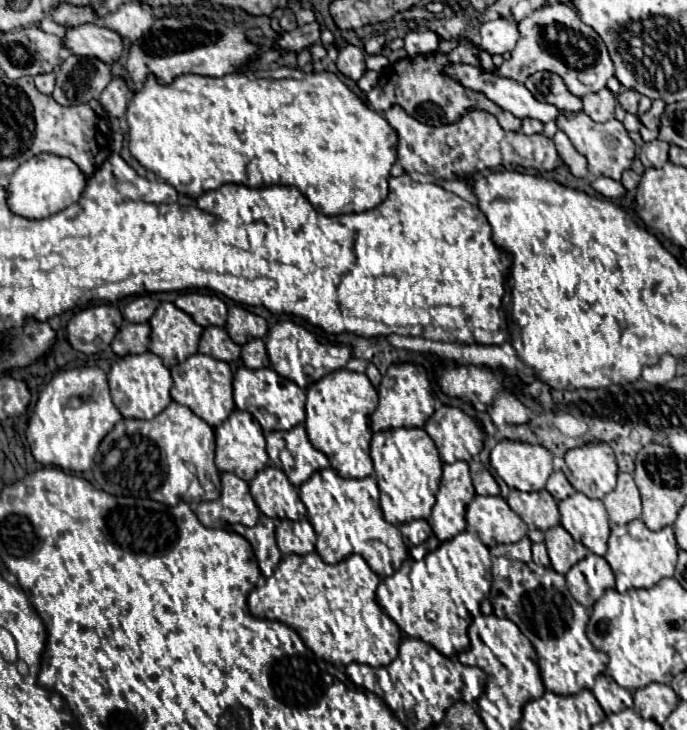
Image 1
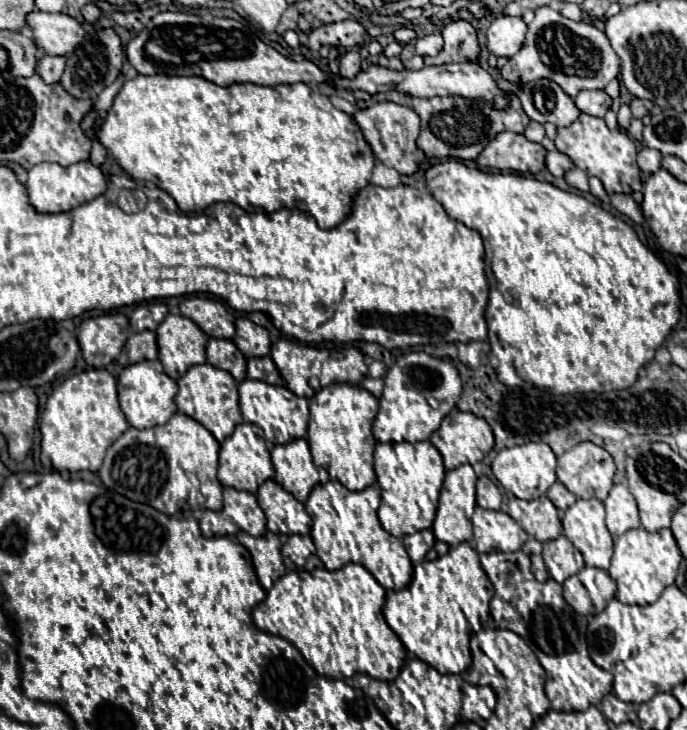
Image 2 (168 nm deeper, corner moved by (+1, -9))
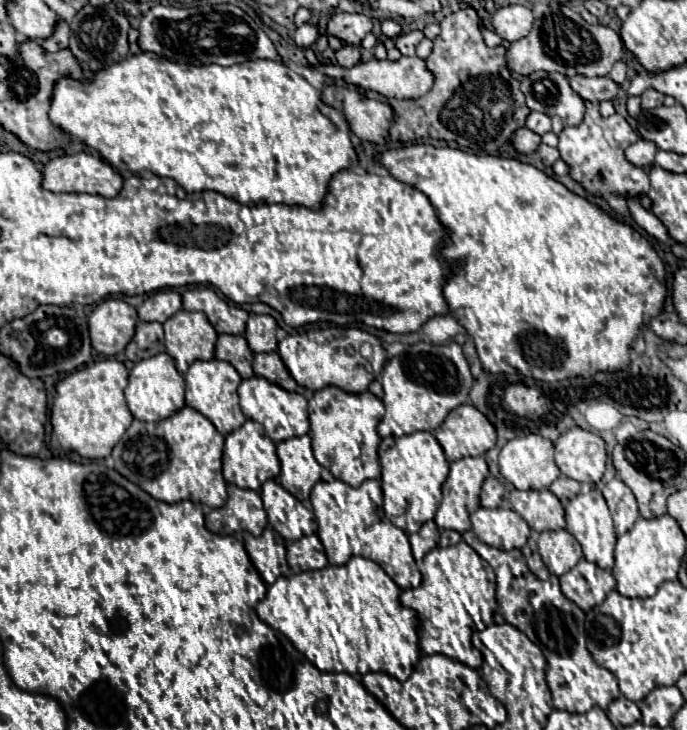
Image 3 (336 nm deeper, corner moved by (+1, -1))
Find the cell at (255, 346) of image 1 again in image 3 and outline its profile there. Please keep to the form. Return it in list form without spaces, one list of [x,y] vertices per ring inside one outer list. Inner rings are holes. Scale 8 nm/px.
[[[260,353],[260,355],[256,355],[254,357],[254,373],[258,377],[268,379],[270,383],[280,385],[286,391],[296,391],[296,387],[298,387],[298,383],[286,371],[278,353]]]

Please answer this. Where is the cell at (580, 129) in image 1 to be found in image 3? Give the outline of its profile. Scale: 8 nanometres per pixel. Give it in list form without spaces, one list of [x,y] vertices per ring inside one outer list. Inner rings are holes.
[[[586,101],[584,121],[576,127],[564,127],[558,139],[560,139],[558,143],[560,159],[568,165],[570,177],[578,181],[590,195],[602,199],[608,199],[610,195],[628,199],[628,197],[638,197],[648,193],[650,189],[648,175],[642,169],[630,165],[624,157],[624,149],[634,141],[638,141],[636,131],[628,125],[624,117],[620,115],[602,117],[598,113],[598,105]]]

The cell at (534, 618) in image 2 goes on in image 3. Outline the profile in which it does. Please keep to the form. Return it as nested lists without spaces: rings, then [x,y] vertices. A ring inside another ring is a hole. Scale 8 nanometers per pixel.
[[[466,531],[462,537],[494,569],[498,581],[500,613],[504,615],[504,619],[522,633],[526,633],[544,651],[547,661],[546,681],[552,693],[554,709],[586,713],[594,705],[598,705],[606,711],[608,705],[620,695],[618,681],[586,651],[584,611],[562,595],[558,577],[552,575],[548,581],[540,581],[538,577],[534,577],[534,573],[530,573],[530,569],[526,567],[526,559],[518,549],[504,551],[488,547],[478,541],[472,531]]]

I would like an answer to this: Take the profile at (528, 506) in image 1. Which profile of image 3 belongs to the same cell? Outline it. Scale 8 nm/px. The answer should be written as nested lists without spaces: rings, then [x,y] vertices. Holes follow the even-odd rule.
[[[512,489],[508,495],[510,507],[526,519],[534,531],[558,531],[566,527],[564,507],[550,489],[542,491],[518,491]]]

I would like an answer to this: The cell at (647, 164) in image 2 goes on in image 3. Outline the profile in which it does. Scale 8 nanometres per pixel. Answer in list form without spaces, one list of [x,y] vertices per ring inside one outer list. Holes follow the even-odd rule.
[[[638,139],[636,143],[632,143],[628,149],[626,149],[626,159],[628,163],[640,167],[640,169],[648,169],[654,165],[654,155],[656,155],[658,147],[652,143],[652,141],[646,141],[646,139]]]

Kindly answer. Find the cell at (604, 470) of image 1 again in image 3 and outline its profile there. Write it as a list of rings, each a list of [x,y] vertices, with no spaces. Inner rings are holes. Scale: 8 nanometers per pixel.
[[[572,427],[554,443],[558,469],[580,483],[600,483],[606,465],[606,443],[600,435]]]

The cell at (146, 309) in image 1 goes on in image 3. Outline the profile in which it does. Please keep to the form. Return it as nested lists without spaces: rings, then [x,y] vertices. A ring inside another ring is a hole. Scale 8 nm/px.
[[[158,291],[150,295],[142,307],[138,309],[138,317],[142,321],[158,321],[164,323],[174,313],[182,309],[182,295],[176,291]]]

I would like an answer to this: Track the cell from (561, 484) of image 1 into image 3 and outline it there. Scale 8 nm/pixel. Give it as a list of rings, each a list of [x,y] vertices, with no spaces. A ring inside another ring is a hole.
[[[560,475],[558,481],[554,481],[554,483],[550,485],[550,491],[552,491],[562,503],[572,501],[572,499],[580,493],[580,489],[582,489],[582,485],[580,485],[578,481],[574,481],[574,479],[570,479],[570,477],[564,477],[564,475]]]

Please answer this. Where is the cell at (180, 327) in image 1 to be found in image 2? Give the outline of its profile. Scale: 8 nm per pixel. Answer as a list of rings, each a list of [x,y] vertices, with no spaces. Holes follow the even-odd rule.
[[[168,313],[166,319],[160,323],[160,327],[156,329],[156,337],[158,337],[158,359],[164,365],[166,375],[172,379],[182,377],[182,373],[186,373],[186,369],[190,369],[192,365],[206,361],[204,347],[208,335],[202,333],[202,329],[198,329],[198,325],[194,325],[194,321],[190,321],[188,317]]]

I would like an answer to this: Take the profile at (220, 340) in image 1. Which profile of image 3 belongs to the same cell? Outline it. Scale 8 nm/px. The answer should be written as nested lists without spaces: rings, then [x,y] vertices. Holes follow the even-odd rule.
[[[220,335],[216,343],[216,359],[222,359],[234,365],[236,371],[242,375],[242,379],[250,379],[254,375],[252,371],[254,353],[250,351],[242,335]]]

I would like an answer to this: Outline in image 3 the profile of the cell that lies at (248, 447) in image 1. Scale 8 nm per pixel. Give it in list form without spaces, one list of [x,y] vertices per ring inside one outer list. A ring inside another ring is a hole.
[[[248,419],[240,429],[226,437],[224,447],[224,479],[240,489],[260,489],[268,479],[278,479],[280,461],[276,455],[276,445],[266,437],[264,427]]]

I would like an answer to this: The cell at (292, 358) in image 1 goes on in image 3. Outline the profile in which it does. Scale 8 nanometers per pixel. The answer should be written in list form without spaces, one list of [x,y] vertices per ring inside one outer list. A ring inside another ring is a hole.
[[[330,327],[316,329],[316,341],[306,333],[288,335],[278,343],[278,355],[288,367],[290,375],[298,385],[308,391],[320,391],[324,387],[338,387],[346,393],[364,393],[368,385],[380,379],[380,373],[386,363],[386,351],[382,341],[358,327]]]

